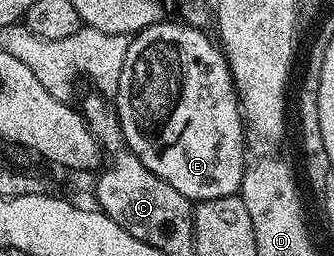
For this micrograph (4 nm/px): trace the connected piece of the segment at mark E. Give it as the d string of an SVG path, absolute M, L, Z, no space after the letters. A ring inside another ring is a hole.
M186 22L167 23L154 24L130 37L125 66L121 66L121 78L113 97L123 140L146 168L169 182L186 200L198 202L234 196L243 187L243 171L249 156L243 153L245 119L231 67L222 47L212 37L211 41L204 29L192 28Z

